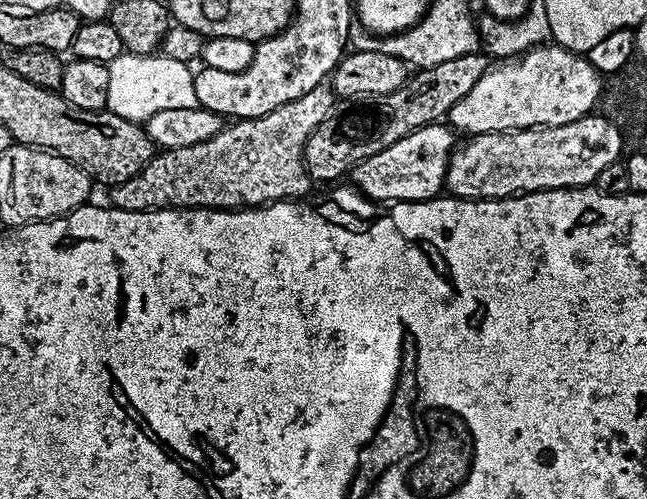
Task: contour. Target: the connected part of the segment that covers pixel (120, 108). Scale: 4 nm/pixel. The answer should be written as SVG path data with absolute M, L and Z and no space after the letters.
M124 53L109 64L110 81L107 111L142 124L158 110L192 109L199 107L194 91L195 73L182 62L168 59L163 54L151 56Z

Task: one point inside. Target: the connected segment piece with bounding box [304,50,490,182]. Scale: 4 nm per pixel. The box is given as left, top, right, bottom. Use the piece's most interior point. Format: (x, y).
(354, 130)

